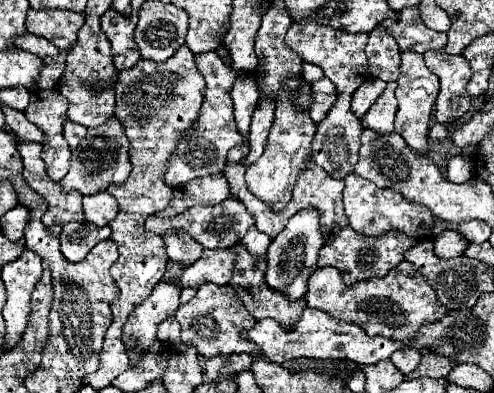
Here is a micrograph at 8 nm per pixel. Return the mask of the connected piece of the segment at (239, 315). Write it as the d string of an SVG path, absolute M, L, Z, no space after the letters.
M205 282L203 286L199 286L191 302L181 304L177 308L175 320L181 324L181 340L185 344L195 346L203 358L215 358L219 354L239 354L239 352L261 356L259 346L251 344L251 340L245 338L245 332L253 328L255 318L247 312L237 292L229 286L215 286L211 282Z

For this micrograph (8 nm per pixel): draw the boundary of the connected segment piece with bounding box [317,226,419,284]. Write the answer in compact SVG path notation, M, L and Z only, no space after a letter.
M349 226L343 228L335 240L331 240L329 244L325 244L319 250L319 262L317 266L333 266L337 270L343 272L343 280L347 284L353 284L357 280L365 280L365 278L373 278L373 276L385 276L391 268L395 268L399 262L403 262L403 252L413 248L419 240L417 238L409 238L403 232L387 232L381 238L371 238L371 236L363 236L357 234L355 230L351 230Z

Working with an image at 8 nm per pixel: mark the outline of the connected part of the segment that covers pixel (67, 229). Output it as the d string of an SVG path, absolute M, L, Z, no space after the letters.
M69 222L63 226L63 232L59 236L61 240L61 252L69 262L79 262L83 260L95 244L99 244L101 240L107 240L111 236L111 228L109 226L93 226L89 222Z

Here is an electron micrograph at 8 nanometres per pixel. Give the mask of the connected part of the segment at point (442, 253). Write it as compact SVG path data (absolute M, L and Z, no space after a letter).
M447 230L443 234L437 236L437 256L439 258L453 258L453 256L461 256L463 250L467 248L467 240L463 240L463 236L453 234L453 230Z

